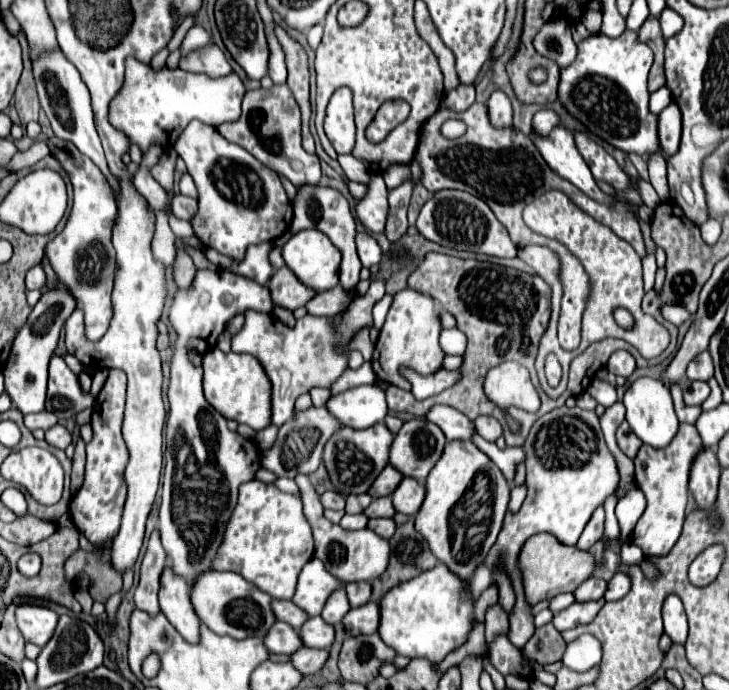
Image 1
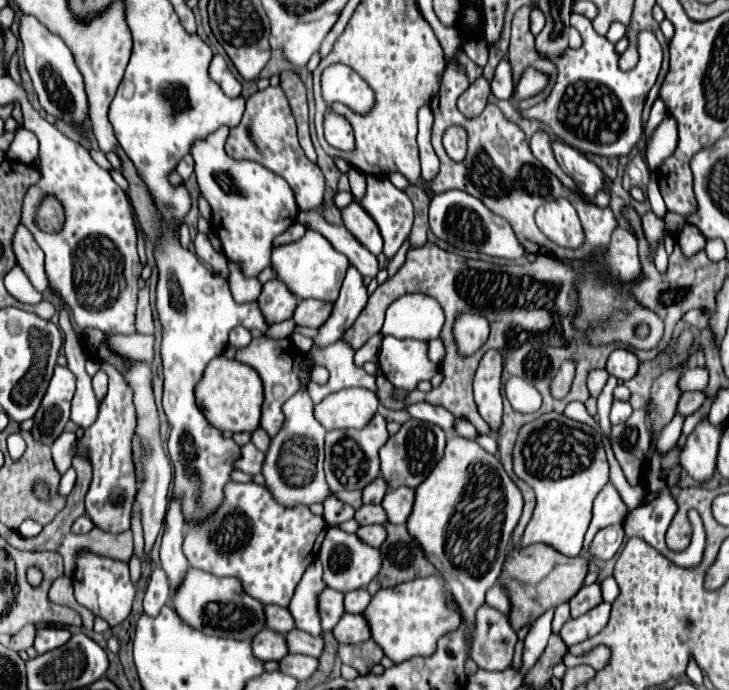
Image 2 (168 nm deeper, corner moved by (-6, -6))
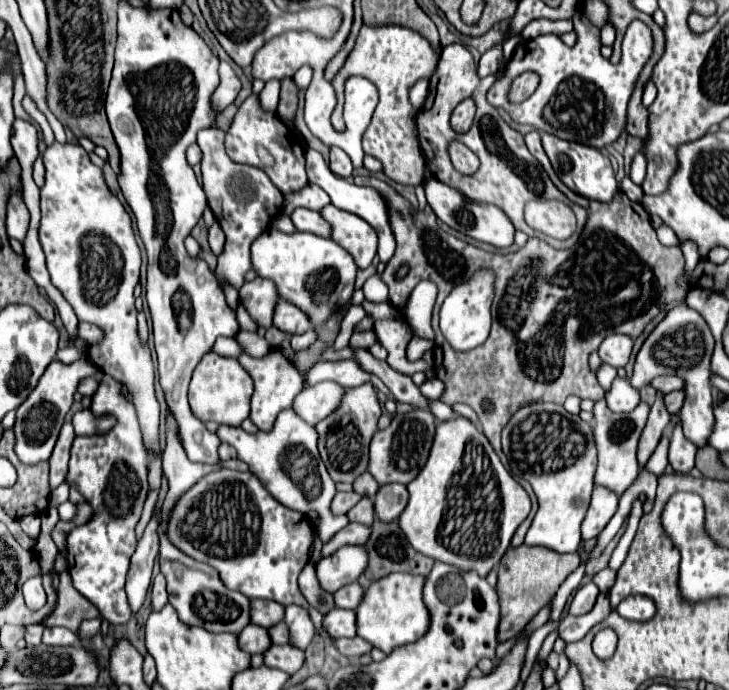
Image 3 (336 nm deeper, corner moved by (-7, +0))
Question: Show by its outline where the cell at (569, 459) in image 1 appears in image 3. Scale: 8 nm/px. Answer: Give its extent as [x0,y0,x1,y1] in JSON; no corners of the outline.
[503,404,597,552]

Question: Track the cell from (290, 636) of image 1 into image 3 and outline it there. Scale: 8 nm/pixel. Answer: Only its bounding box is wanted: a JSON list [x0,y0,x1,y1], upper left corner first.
[237,624,271,654]

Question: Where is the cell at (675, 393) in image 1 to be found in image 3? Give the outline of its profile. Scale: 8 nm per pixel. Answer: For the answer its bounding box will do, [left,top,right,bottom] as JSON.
[645,434,669,476]

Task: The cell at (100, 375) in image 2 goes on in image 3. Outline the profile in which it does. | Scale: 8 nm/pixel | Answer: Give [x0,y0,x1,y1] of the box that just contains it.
[77,376,97,396]

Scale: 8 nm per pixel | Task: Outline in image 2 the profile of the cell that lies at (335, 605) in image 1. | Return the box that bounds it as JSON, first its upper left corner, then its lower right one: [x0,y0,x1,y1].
[318,588,344,632]

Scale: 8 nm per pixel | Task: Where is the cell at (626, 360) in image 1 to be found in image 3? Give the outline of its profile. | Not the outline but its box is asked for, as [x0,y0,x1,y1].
[599,334,633,368]

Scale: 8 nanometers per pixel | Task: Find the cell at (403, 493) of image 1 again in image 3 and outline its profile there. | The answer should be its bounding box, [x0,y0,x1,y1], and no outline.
[375,484,407,522]

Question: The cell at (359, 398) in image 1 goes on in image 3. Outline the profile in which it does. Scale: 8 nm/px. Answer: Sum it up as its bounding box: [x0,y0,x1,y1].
[293,382,345,426]

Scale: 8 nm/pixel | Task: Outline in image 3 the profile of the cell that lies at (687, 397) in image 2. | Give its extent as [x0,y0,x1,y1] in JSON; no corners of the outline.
[663,390,683,414]

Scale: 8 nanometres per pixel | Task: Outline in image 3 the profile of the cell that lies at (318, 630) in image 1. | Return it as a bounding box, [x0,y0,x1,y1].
[267,622,289,644]

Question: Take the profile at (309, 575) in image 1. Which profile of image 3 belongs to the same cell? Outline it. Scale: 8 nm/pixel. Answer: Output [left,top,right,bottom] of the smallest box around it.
[283,604,315,650]

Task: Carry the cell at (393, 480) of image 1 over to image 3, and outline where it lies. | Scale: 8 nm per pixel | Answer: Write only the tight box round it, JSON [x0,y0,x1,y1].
[353,472,379,498]

